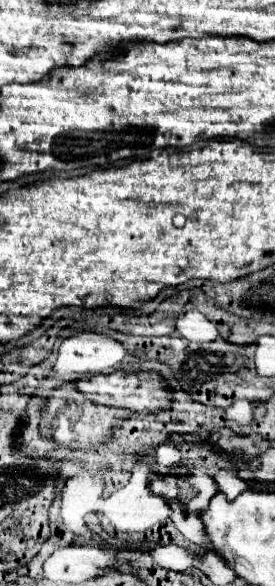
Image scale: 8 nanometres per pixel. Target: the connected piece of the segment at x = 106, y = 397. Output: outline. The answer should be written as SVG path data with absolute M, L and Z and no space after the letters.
M137 373L127 375L127 385L119 383L95 383L95 381L77 381L79 393L87 399L109 405L129 409L133 413L157 413L159 409L167 409L171 405L169 391L163 379L157 373Z

